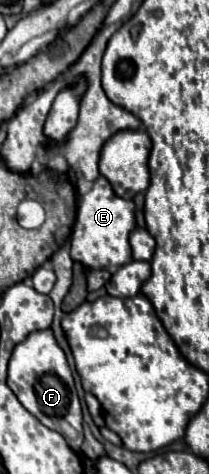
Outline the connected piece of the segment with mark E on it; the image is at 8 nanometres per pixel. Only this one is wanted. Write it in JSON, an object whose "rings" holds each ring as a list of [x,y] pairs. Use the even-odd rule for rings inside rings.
{"rings":[[[98,177],[92,185],[92,189],[80,197],[78,213],[72,229],[72,259],[82,263],[90,269],[118,269],[124,263],[132,259],[130,253],[130,231],[136,227],[134,219],[134,201],[130,199],[118,199],[112,191],[112,185],[106,181],[106,177]]]}

